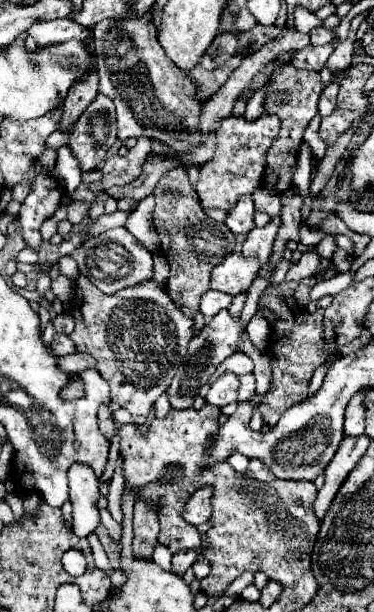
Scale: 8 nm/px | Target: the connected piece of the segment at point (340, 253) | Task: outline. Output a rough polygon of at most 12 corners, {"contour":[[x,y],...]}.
{"contour":[[340,246],[332,256],[332,262],[340,272],[352,268],[354,254],[344,252]]}

